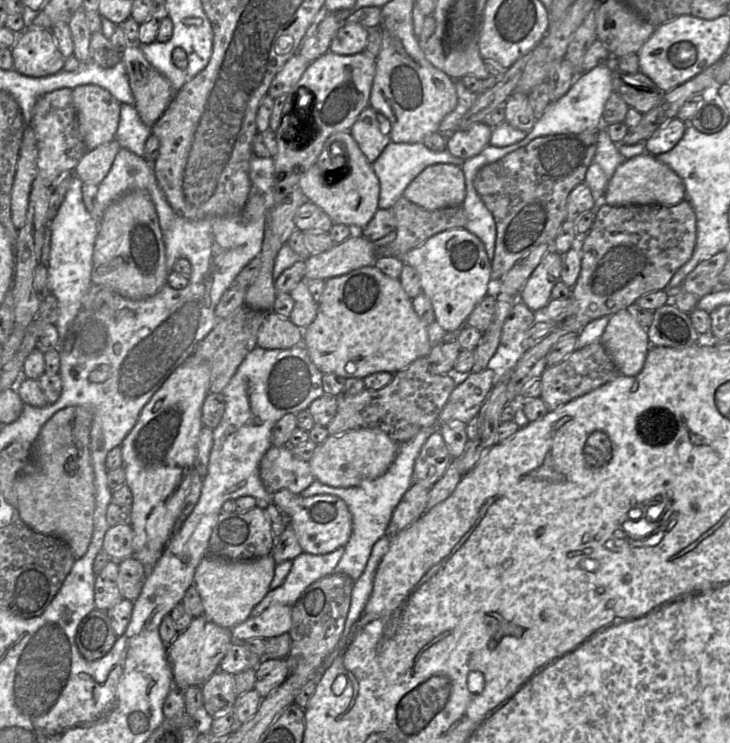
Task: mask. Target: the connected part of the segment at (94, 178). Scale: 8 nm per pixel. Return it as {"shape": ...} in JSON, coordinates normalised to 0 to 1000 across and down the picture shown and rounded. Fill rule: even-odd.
{"shape":[[[155,187],[121,202],[105,221],[101,233],[114,246],[136,249],[152,227],[164,201],[164,194]]]}

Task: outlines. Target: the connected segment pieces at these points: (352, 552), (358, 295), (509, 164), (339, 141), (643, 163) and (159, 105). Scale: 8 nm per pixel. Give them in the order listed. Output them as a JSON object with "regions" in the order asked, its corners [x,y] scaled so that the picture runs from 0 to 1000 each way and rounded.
{"regions":[[[[586,575],[577,579],[563,592],[547,598],[547,604],[540,622],[523,641],[505,647],[499,647],[490,654],[466,657],[453,655],[430,646],[411,666],[425,669],[432,666],[456,666],[468,672],[481,690],[482,717],[478,728],[471,736],[471,744],[463,756],[459,769],[473,771],[488,782],[497,771],[511,734],[525,721],[530,720],[530,711],[537,692],[548,676],[552,666],[566,650],[566,635],[568,620],[577,607],[578,600],[586,588],[600,575]]],[[[512,357],[445,378],[434,424],[415,444],[414,464],[442,503],[460,503],[473,510],[499,510],[516,501],[542,502],[571,482],[585,479],[593,467],[588,459],[586,437],[568,420],[564,402],[552,390],[548,378],[532,373]]],[[[818,176],[736,184],[655,230],[648,244],[649,253],[679,301],[678,339],[673,351],[675,378],[682,378],[711,347],[722,343],[733,332],[741,328],[756,332],[770,300],[777,295],[777,266],[790,249],[801,244],[804,227],[816,207],[818,186]]],[[[479,176],[459,179],[448,187],[432,221],[412,234],[408,250],[421,269],[440,280],[458,300],[477,303],[486,310],[497,308],[519,281],[519,241]]],[[[888,205],[858,214],[834,242],[827,269],[833,276],[888,276],[923,277],[940,268],[938,248],[933,238],[916,223]]],[[[190,59],[173,62],[167,79],[184,131],[182,143],[195,164],[208,171],[227,148],[240,122],[203,83]]]]}

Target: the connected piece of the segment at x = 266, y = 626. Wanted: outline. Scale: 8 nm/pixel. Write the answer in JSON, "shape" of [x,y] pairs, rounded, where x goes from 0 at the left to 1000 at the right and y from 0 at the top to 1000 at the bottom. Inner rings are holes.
{"shape":[[[375,813],[351,830],[315,847],[321,864],[332,865],[345,859],[368,860],[397,849],[400,841],[400,816]]]}

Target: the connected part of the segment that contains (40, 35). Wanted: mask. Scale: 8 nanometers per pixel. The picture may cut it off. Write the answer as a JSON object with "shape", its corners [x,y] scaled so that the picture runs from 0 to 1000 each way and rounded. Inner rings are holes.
{"shape":[[[38,36],[16,63],[19,93],[40,104],[62,104],[86,94],[90,79],[67,39]]]}

